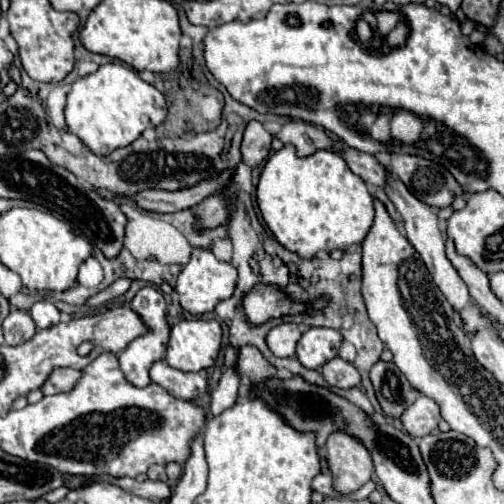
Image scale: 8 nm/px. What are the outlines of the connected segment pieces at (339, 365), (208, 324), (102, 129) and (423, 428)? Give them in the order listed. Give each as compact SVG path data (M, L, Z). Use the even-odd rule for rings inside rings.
M335 357L329 363L325 363L321 375L331 387L339 387L339 389L351 389L361 383L359 371L351 363L343 361L341 357Z
M181 319L173 325L165 361L179 371L203 371L215 365L223 329L215 319Z
M105 63L95 73L77 79L67 93L65 125L75 133L83 145L99 157L107 157L119 147L131 145L147 127L157 127L167 115L165 97L149 83L145 83L137 71Z
M419 395L417 401L409 405L409 409L405 409L405 413L401 415L401 423L411 437L429 435L437 427L439 419L439 405L425 395Z

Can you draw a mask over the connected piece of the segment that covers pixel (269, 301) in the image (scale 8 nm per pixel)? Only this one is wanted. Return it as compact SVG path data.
M255 285L253 291L241 301L243 313L251 325L259 325L271 317L281 317L289 313L301 313L305 307L289 299L275 285Z

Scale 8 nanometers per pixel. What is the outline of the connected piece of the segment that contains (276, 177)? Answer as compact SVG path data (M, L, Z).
M285 145L281 151L273 153L267 159L257 183L257 205L277 243L291 253L297 253L301 259L313 259L319 251L331 253L333 249L359 245L373 223L373 197L365 181L351 173L347 163L337 153L325 149L303 159L295 155L293 145Z

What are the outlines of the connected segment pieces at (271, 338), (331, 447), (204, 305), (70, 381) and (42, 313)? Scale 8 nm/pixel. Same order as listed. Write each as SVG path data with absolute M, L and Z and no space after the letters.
M279 323L267 335L267 345L275 357L291 357L295 355L297 341L301 339L301 331L297 323Z
M343 431L333 433L327 439L327 465L333 475L333 489L341 497L357 491L371 479L373 461L369 451Z
M193 249L189 263L183 267L183 271L177 277L175 291L179 293L183 311L191 315L203 315L203 313L211 313L219 301L233 297L235 285L237 285L237 269L231 263L219 261L211 253L211 249Z
M57 367L57 369L51 371L47 381L43 383L41 391L43 391L43 395L55 395L55 393L61 393L61 391L69 391L77 383L79 377L81 377L81 371L77 371L77 369Z
M37 301L31 309L29 309L37 329L47 329L59 323L59 309L51 303L51 301Z

